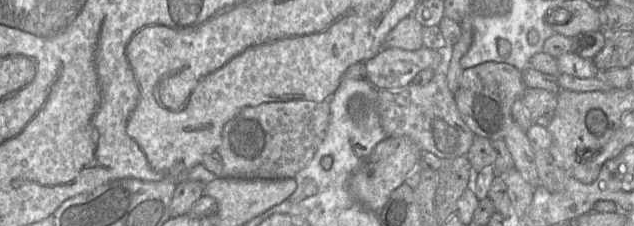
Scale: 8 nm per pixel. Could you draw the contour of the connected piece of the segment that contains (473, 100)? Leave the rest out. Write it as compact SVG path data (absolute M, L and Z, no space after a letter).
M484 62L464 69L461 83L454 93L454 99L461 118L476 136L490 141L504 139L508 128L514 123L512 106L521 99L527 87L522 72L507 63Z

